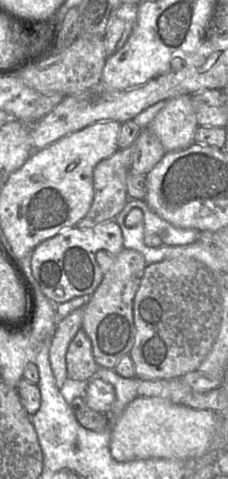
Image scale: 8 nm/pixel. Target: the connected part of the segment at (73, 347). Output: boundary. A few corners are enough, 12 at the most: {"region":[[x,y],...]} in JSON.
{"region":[[79,330],[66,352],[67,377],[87,382],[101,367]]}

